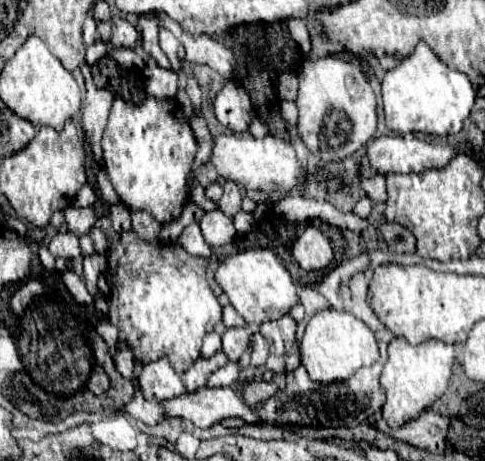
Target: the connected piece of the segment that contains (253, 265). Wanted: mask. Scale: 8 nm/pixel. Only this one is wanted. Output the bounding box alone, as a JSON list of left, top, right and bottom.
[216,249,300,325]

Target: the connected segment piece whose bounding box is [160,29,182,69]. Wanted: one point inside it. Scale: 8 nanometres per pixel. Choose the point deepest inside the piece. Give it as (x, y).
(169, 44)

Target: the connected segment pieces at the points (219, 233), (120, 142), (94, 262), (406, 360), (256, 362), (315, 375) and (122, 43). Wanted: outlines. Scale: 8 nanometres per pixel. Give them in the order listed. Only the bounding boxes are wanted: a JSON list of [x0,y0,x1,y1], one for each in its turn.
[[200,209,236,247],[102,97,198,223],[84,255,106,297],[380,337,456,427],[250,331,270,367],[300,304,380,383],[110,17,138,49]]

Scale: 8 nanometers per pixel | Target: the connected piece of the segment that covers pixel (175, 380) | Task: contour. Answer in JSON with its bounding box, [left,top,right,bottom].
[138,359,186,403]

